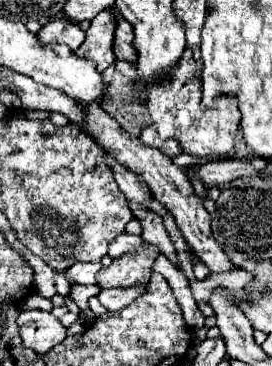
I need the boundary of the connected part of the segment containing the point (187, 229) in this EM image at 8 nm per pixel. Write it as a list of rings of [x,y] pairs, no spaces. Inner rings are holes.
[[[92,103],[92,105],[84,105],[86,109],[86,121],[84,121],[84,127],[86,131],[96,137],[100,141],[100,145],[104,145],[104,149],[108,153],[112,153],[120,163],[124,163],[132,173],[136,173],[142,181],[148,183],[148,187],[152,189],[152,195],[154,199],[166,207],[166,211],[174,217],[182,237],[186,239],[188,247],[192,249],[192,253],[196,253],[196,257],[200,257],[200,261],[212,271],[212,273],[226,273],[226,271],[232,271],[236,269],[236,265],[232,265],[232,261],[228,261],[228,255],[224,253],[224,249],[220,249],[220,245],[216,243],[216,239],[212,237],[212,229],[210,229],[210,215],[208,211],[204,209],[200,197],[194,193],[194,187],[192,183],[188,181],[186,173],[176,167],[172,163],[170,157],[166,157],[164,153],[160,153],[158,149],[154,147],[148,147],[144,145],[138,137],[132,137],[128,135],[118,123],[116,119],[112,119],[98,103]]]

